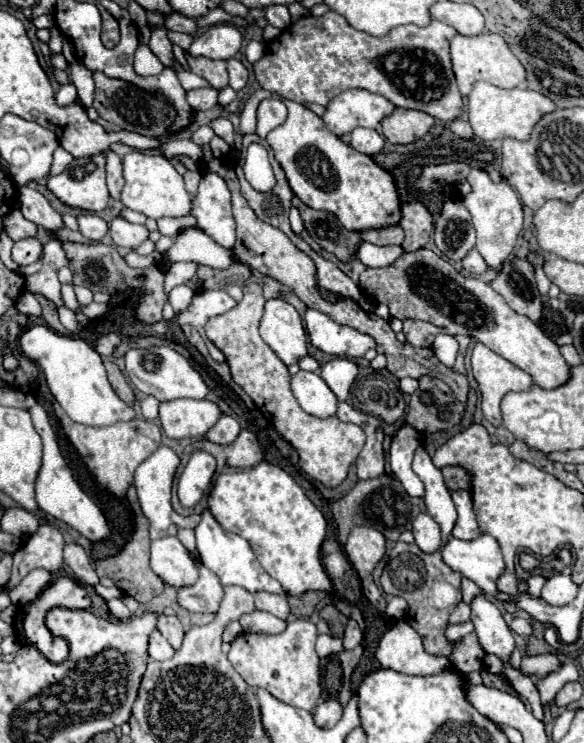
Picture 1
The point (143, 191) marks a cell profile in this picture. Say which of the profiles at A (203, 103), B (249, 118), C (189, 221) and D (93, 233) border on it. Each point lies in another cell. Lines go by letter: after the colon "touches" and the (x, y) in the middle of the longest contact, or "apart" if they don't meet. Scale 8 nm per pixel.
A: apart
B: apart
C: touches (173, 217)
D: apart

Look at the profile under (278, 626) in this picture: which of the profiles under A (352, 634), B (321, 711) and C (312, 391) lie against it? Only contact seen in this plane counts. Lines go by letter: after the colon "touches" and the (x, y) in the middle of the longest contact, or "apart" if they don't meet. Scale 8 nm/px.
A: apart
B: apart
C: apart

